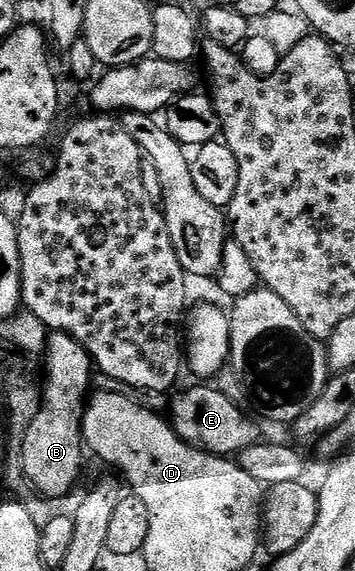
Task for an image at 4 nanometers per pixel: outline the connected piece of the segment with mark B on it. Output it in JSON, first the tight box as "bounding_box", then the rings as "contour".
{"bounding_box":[18,332,94,502],"contour":[[[52,332],[46,340],[42,360],[48,363],[48,377],[42,383],[44,401],[26,430],[24,441],[18,446],[19,467],[25,480],[49,501],[55,502],[76,484],[80,467],[86,457],[84,431],[84,410],[89,399],[88,387],[92,384],[94,365],[88,351],[74,338],[64,332]]]}

